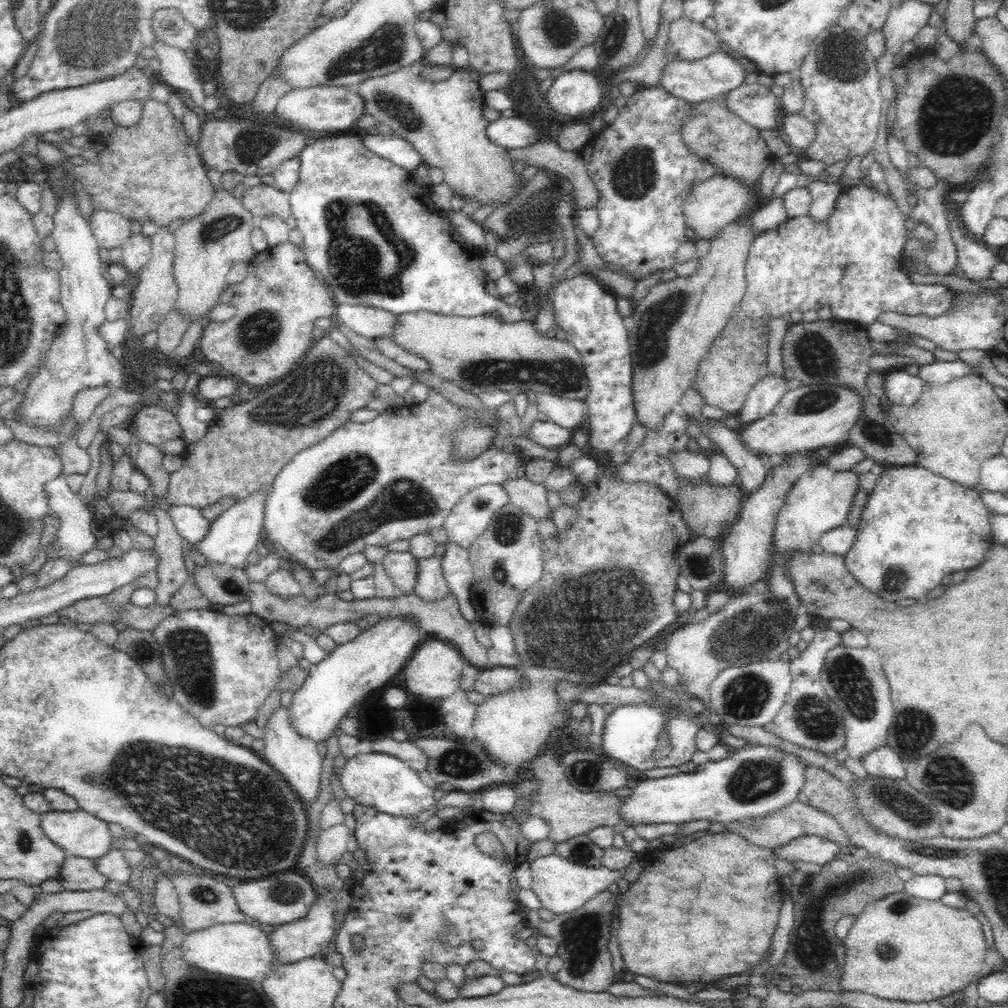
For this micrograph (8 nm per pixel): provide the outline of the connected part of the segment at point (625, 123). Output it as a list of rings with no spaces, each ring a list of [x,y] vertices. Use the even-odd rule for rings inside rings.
[[[661,85],[652,88],[640,87],[629,97],[627,103],[618,109],[618,115],[614,116],[614,120],[611,120],[599,135],[593,136],[592,140],[584,146],[584,152],[582,152],[581,155],[583,161],[586,163],[589,177],[596,185],[596,190],[598,191],[598,200],[596,200],[596,204],[592,206],[592,210],[596,211],[598,215],[599,227],[593,234],[591,241],[593,242],[594,248],[598,251],[598,254],[600,254],[606,262],[617,266],[617,268],[623,270],[623,272],[629,272],[629,274],[635,274],[635,276],[648,276],[648,274],[652,274],[652,272],[656,272],[656,270],[668,271],[677,264],[675,257],[676,251],[683,242],[687,241],[684,236],[684,230],[686,230],[687,224],[683,204],[686,202],[687,196],[690,194],[694,185],[704,182],[717,174],[716,165],[711,162],[711,160],[707,160],[707,158],[694,153],[682,139],[681,128],[683,127],[683,122],[689,117],[689,110],[690,104],[670,94]]]

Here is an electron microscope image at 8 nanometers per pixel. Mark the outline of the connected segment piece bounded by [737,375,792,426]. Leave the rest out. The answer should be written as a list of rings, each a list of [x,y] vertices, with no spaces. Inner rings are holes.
[[[784,376],[763,377],[746,397],[737,418],[740,426],[748,425],[767,416],[792,388]]]

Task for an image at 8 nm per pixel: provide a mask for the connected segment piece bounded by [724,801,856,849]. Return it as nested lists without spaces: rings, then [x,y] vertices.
[[[800,801],[793,802],[782,810],[777,810],[774,814],[764,816],[764,818],[746,818],[746,820],[740,820],[740,822],[728,822],[724,826],[730,827],[730,833],[737,833],[751,844],[766,849],[774,849],[787,844],[788,841],[794,838],[809,835],[826,838],[838,844],[838,847],[841,849],[856,848],[854,842],[850,841],[846,831],[840,827],[840,824],[834,817]]]

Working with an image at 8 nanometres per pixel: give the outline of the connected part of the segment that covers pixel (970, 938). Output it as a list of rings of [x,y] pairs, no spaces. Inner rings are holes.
[[[904,890],[890,894],[881,900],[868,904],[860,914],[855,916],[855,921],[847,933],[845,945],[840,955],[842,974],[839,983],[841,984],[841,990],[857,990],[858,992],[873,994],[878,998],[916,1003],[930,1002],[931,1000],[942,998],[942,996],[948,996],[952,992],[958,992],[958,990],[967,987],[977,976],[986,971],[985,957],[989,948],[986,944],[983,927],[980,921],[966,909],[954,909],[941,904],[939,900],[918,899],[907,894]]]

